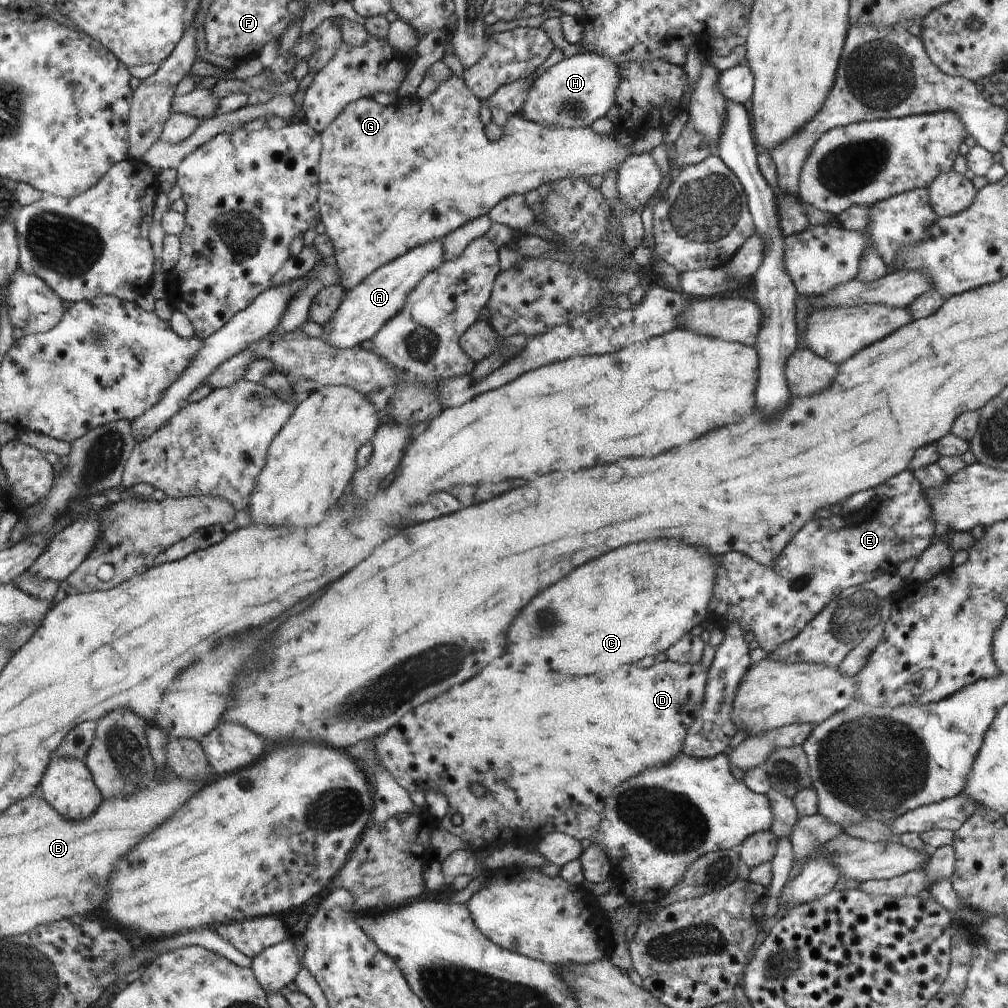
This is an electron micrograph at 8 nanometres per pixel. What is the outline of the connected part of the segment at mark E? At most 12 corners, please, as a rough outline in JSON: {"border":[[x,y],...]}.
{"border":[[909,468],[768,566],[714,558],[710,614],[769,655],[939,531]]}

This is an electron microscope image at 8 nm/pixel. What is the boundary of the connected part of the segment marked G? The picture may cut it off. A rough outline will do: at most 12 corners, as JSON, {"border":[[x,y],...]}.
{"border":[[453,75],[361,98],[321,135],[344,294],[566,177],[634,156],[510,115]]}

